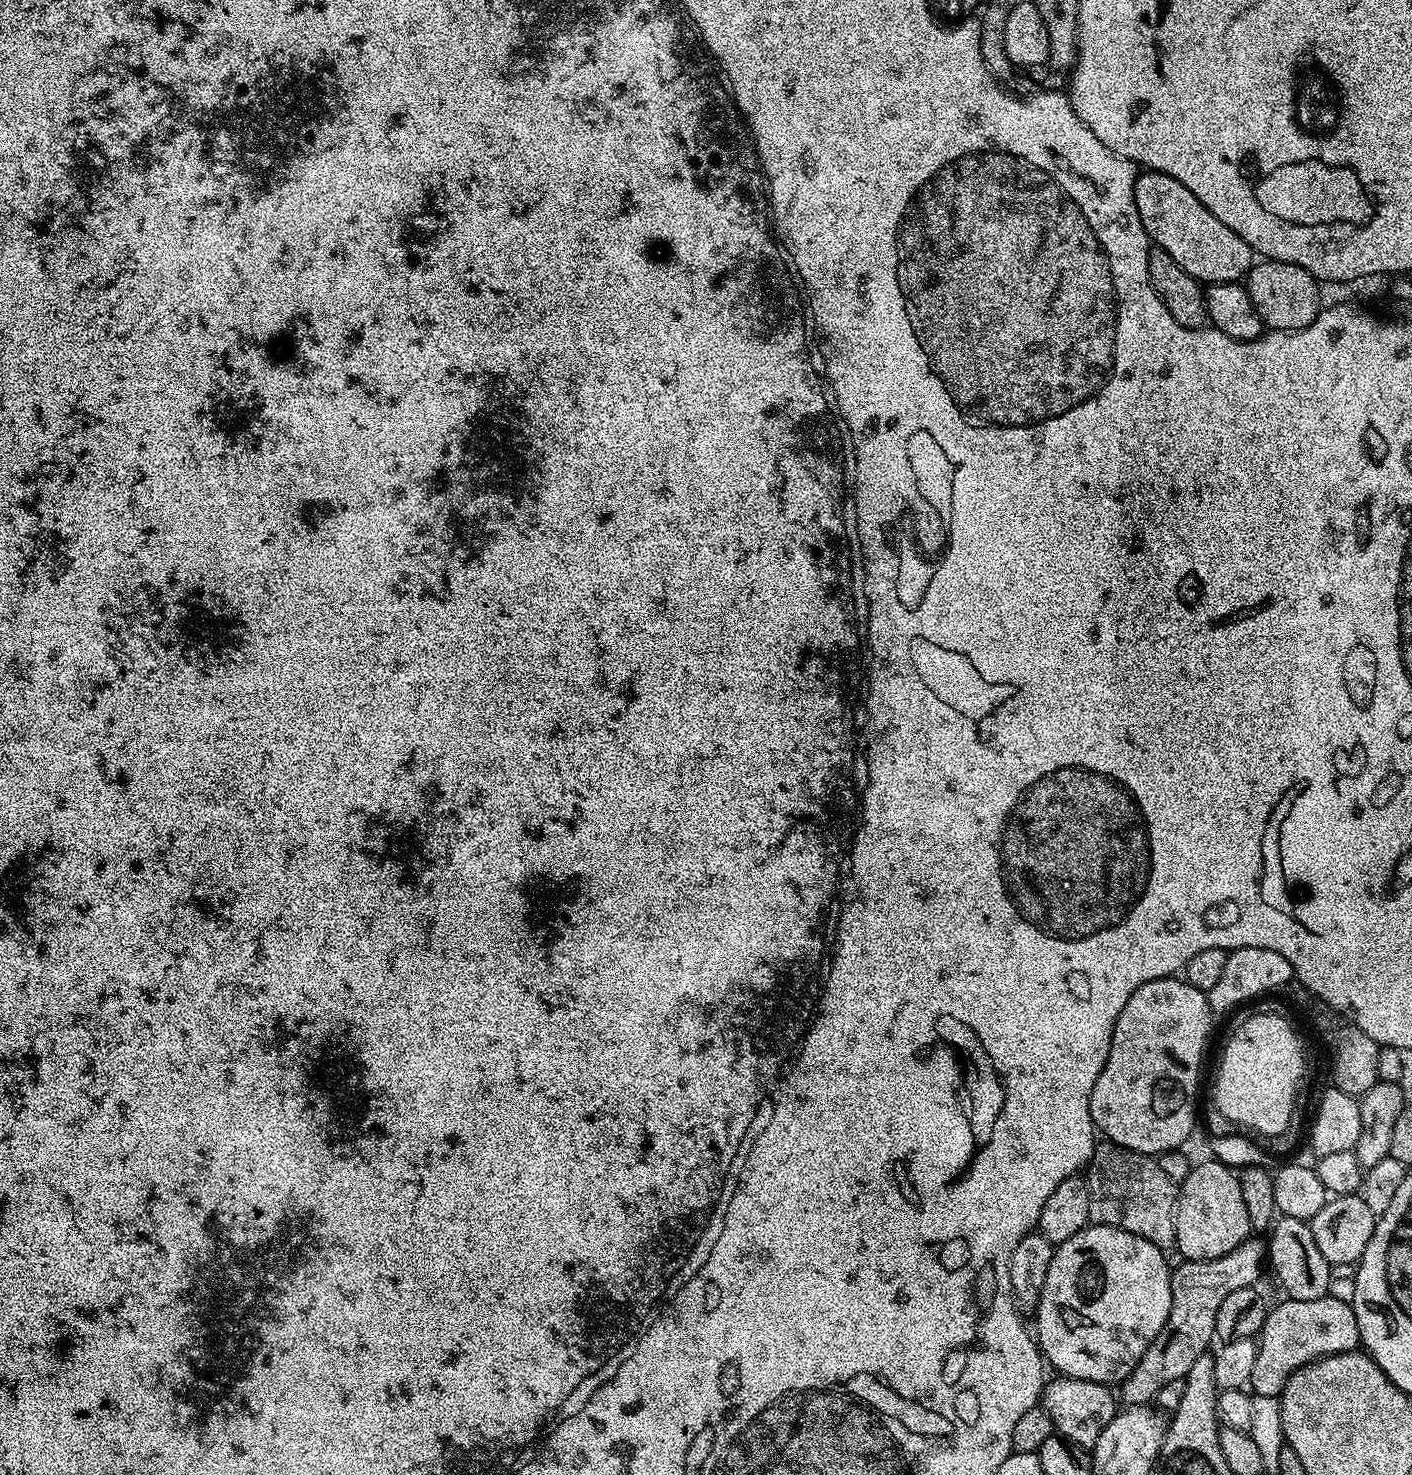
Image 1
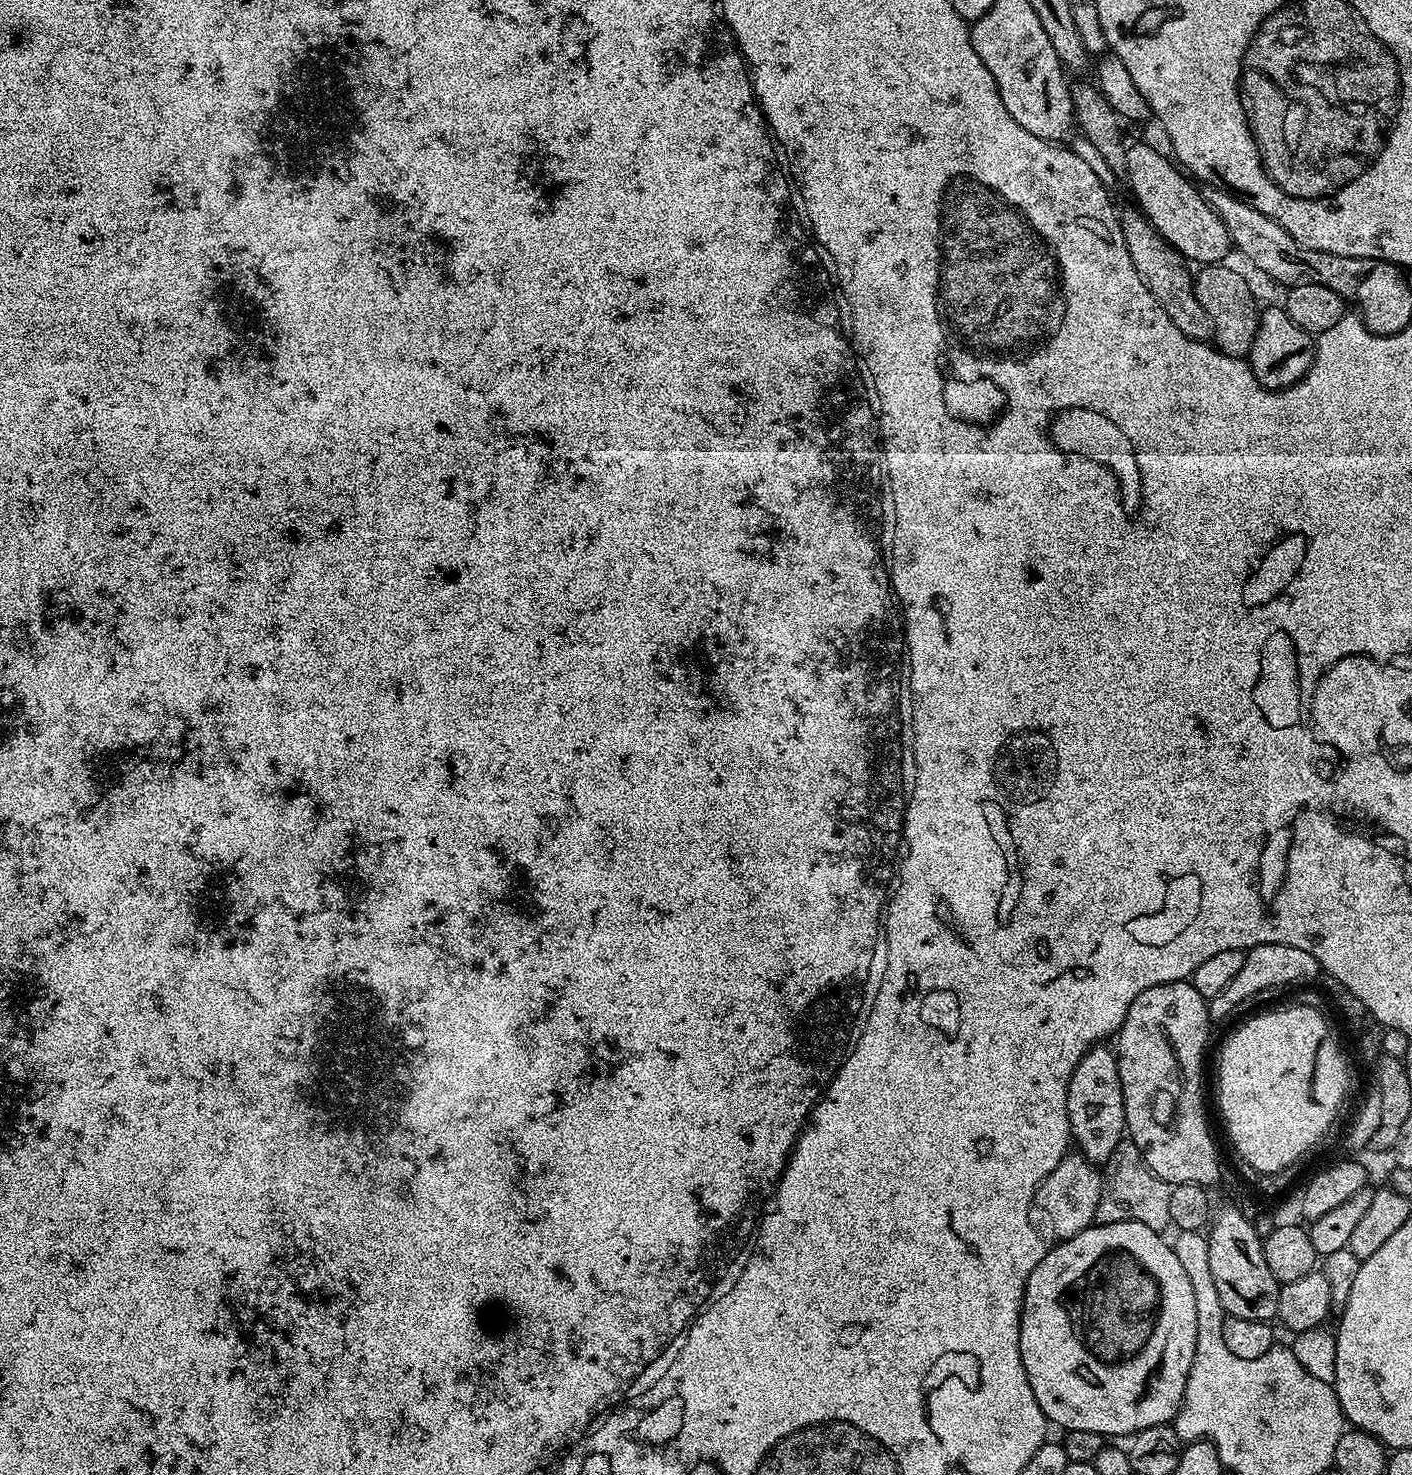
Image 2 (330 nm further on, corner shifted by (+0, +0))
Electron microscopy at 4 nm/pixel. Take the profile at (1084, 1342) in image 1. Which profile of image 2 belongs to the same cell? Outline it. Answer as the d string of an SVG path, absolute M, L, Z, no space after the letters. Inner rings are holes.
M1114 1222L1113 1224L1093 1223L1091 1228L1082 1230L1074 1238L1061 1240L1045 1251L1042 1262L1034 1266L1024 1291L1024 1309L1020 1311L1020 1353L1022 1366L1026 1370L1026 1378L1030 1378L1030 1390L1034 1390L1034 1398L1038 1398L1038 1406L1042 1406L1044 1417L1060 1430L1094 1430L1105 1438L1111 1436L1131 1437L1159 1424L1171 1425L1175 1421L1180 1405L1186 1394L1186 1378L1190 1374L1190 1366L1194 1362L1194 1346L1198 1338L1198 1317L1194 1310L1194 1290L1190 1286L1190 1278L1186 1278L1186 1270L1182 1270L1182 1262L1178 1262L1178 1254L1171 1243L1159 1232L1150 1230L1150 1226L1142 1226L1142 1222Z

